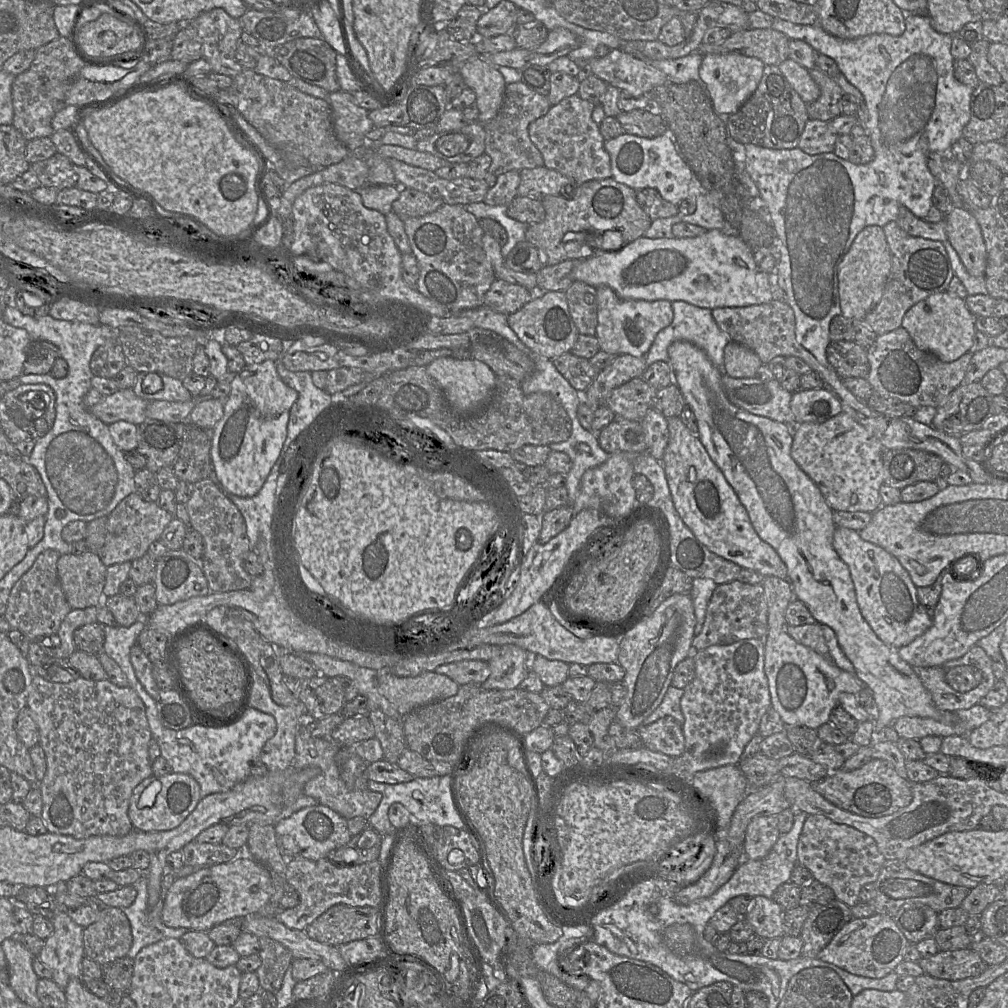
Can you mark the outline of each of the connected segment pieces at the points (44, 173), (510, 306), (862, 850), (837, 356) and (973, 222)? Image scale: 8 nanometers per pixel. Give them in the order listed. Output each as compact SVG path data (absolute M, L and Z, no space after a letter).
M61 153L52 157L30 164L42 186L64 189L74 187L78 175L73 169L71 160Z
M496 278L484 296L484 305L509 315L530 301L534 293L527 288Z
M809 814L798 839L797 860L798 864L806 867L812 873L815 880L831 888L836 899L852 907L860 901L859 893L862 886L877 880L886 859L872 837L853 827L837 824L824 815Z
M830 341L826 356L830 368L841 379L867 378L869 374L867 349L855 341Z
M954 208L945 215L947 238L959 255L967 272L984 276L987 252L981 228L973 214L965 208Z

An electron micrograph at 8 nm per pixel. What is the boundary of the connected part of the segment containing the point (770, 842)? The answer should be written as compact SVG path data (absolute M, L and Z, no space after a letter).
M775 815L753 818L746 829L744 859L764 858L771 851L779 837L780 833Z

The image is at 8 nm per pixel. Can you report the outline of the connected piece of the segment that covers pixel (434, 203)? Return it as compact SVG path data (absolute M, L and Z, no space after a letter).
M405 188L392 204L392 210L404 221L412 217L422 217L436 211L444 202L438 198L412 189Z

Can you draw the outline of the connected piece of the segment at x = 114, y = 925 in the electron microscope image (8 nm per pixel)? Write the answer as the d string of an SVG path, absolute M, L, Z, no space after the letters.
M101 906L98 919L83 929L84 954L101 966L126 957L131 944L130 923L120 908Z

